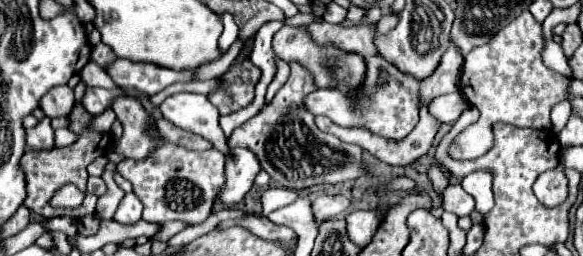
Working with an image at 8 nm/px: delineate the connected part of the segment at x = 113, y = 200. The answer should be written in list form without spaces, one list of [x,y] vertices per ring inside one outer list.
[[[109,160],[102,176],[107,185],[107,192],[105,192],[103,196],[99,196],[99,200],[97,200],[97,210],[95,210],[101,220],[113,220],[113,214],[115,214],[121,198],[125,196],[125,192],[115,184],[115,180],[113,179],[115,170],[116,164]]]

